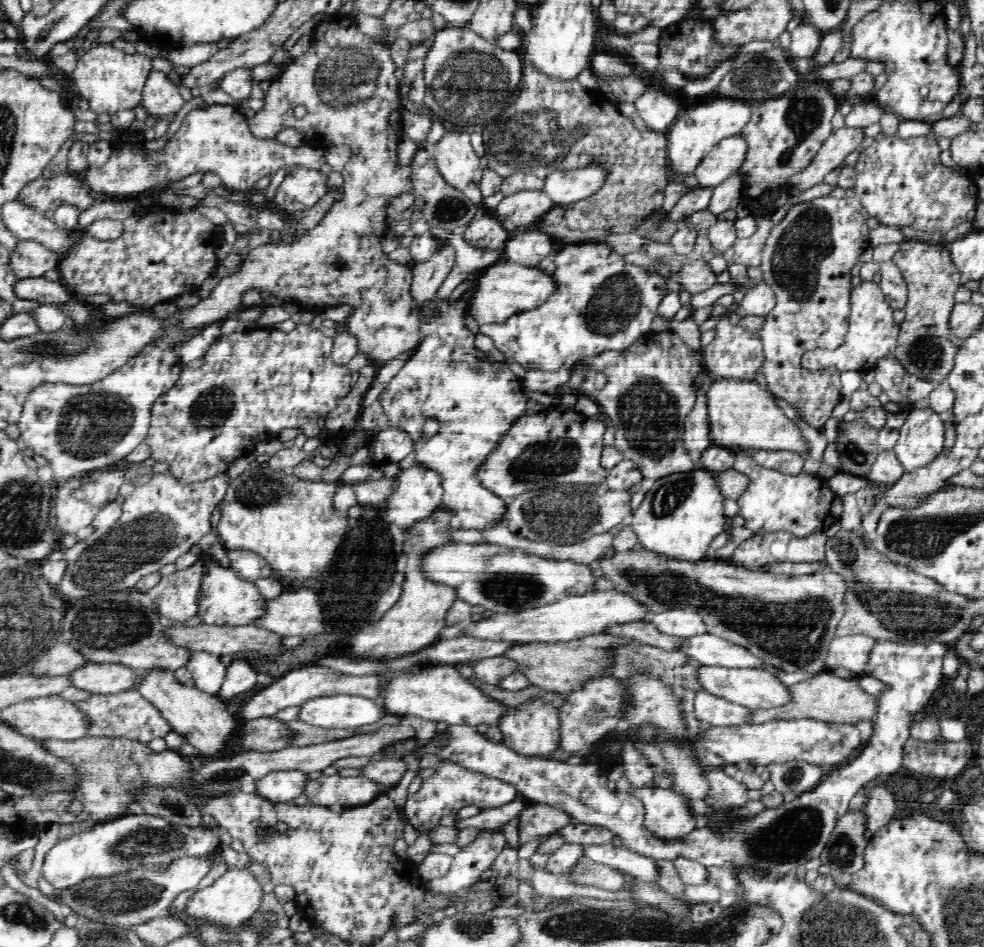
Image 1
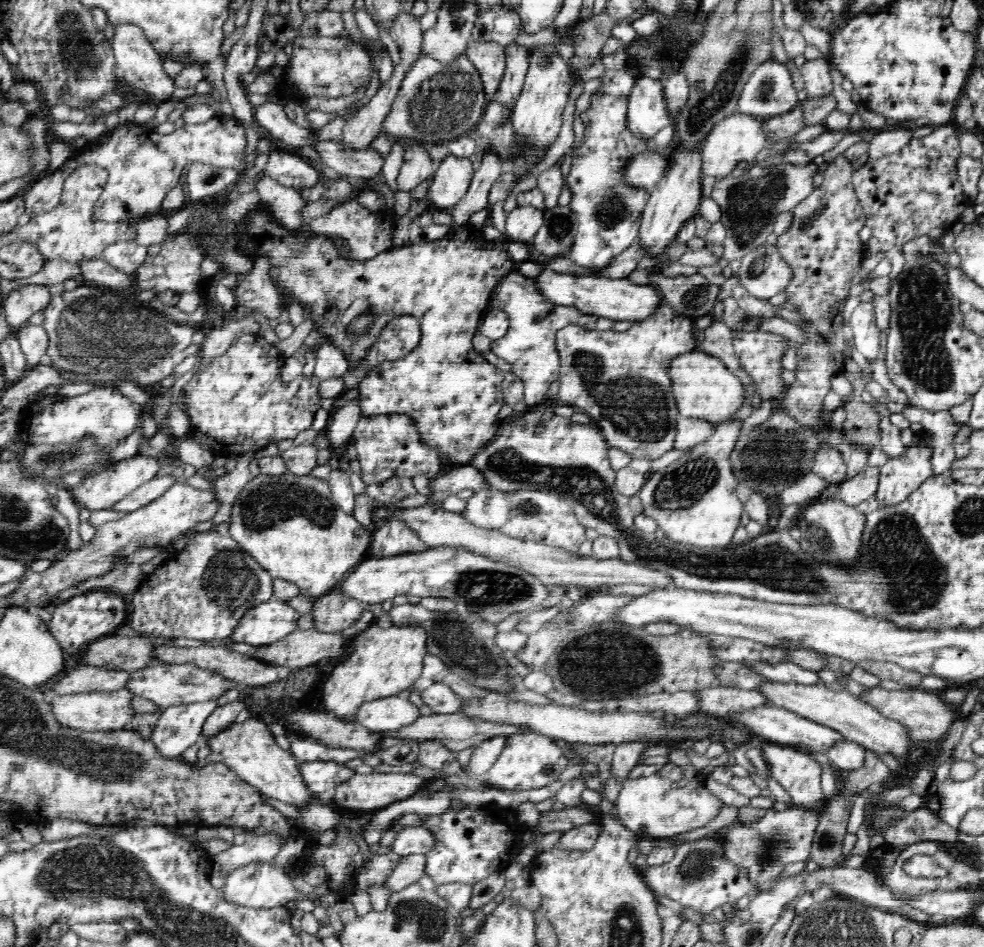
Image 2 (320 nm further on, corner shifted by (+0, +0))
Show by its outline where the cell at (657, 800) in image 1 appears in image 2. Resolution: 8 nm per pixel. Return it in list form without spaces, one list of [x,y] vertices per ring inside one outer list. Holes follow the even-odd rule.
[[[657,772],[648,777],[626,779],[615,802],[621,823],[628,830],[651,838],[672,837],[702,828],[720,814],[722,803],[704,786],[695,786],[692,781],[680,778],[672,782]]]

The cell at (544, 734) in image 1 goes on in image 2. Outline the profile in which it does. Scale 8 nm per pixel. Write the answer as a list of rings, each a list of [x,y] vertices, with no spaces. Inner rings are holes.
[[[536,732],[514,734],[507,738],[506,747],[487,772],[486,783],[503,790],[532,790],[558,781],[558,776],[568,768],[569,760],[560,746],[548,736]]]

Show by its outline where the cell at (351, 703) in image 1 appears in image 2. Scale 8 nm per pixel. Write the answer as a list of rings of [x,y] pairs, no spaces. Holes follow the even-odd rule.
[[[406,695],[389,696],[364,702],[352,720],[368,730],[382,733],[386,730],[400,730],[420,716],[418,707]]]

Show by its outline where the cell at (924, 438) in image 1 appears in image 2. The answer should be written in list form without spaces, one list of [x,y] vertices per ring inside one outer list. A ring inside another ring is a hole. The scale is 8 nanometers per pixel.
[[[918,438],[898,458],[890,458],[880,467],[876,500],[880,507],[904,502],[933,474],[930,462],[932,449]]]

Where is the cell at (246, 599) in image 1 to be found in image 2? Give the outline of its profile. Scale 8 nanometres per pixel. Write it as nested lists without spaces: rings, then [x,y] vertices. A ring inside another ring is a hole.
[[[273,599],[247,611],[231,639],[256,648],[282,641],[298,630],[299,616],[292,606]]]

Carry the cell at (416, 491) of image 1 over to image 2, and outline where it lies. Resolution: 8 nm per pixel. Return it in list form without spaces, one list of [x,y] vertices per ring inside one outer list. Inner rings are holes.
[[[390,518],[379,524],[370,535],[367,553],[368,556],[386,558],[398,554],[422,552],[427,548],[422,539],[405,522]]]

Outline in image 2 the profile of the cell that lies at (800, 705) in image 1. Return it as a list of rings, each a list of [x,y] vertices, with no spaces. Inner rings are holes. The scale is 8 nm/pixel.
[[[879,686],[866,688],[865,691],[868,691],[865,695],[857,695],[858,699],[874,707],[883,717],[902,723],[912,741],[942,741],[950,725],[955,722],[956,715],[961,715],[959,710],[943,700],[939,692],[925,691],[921,688],[906,691],[885,690]]]

